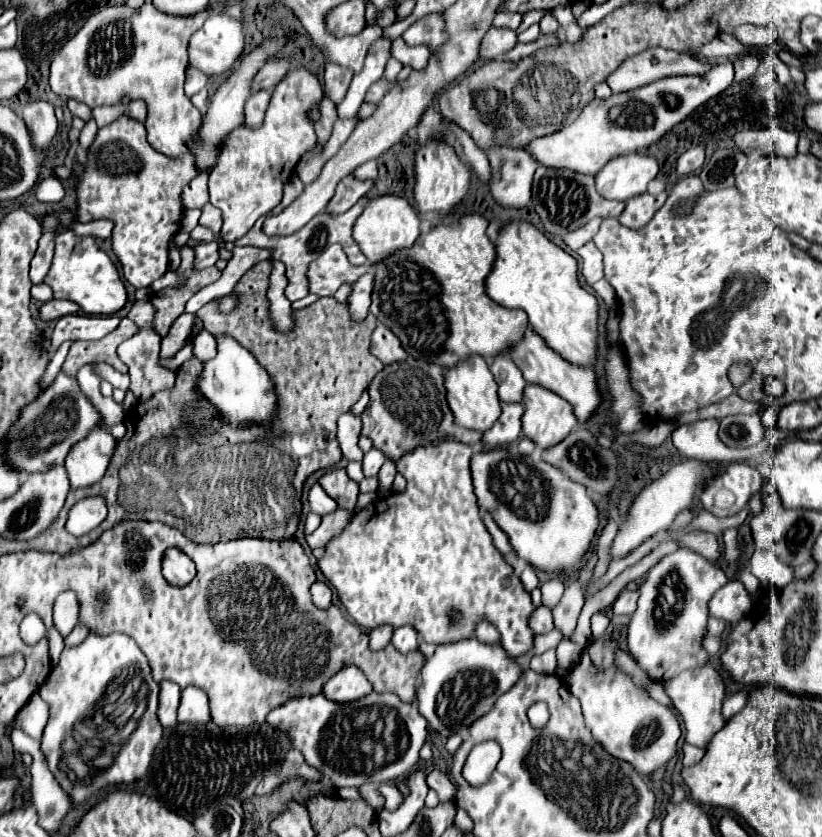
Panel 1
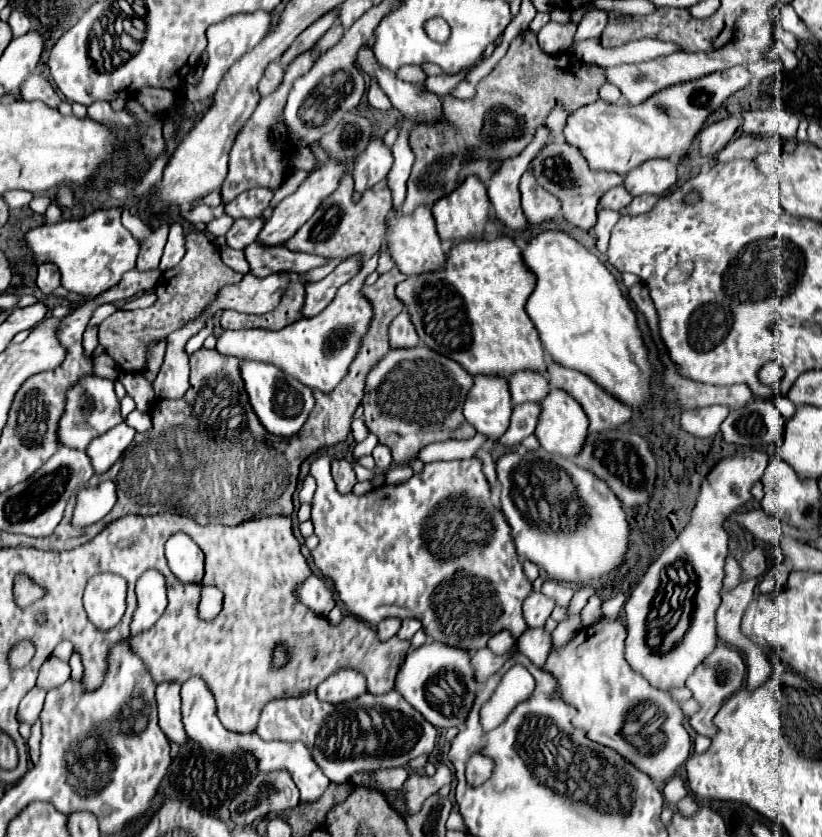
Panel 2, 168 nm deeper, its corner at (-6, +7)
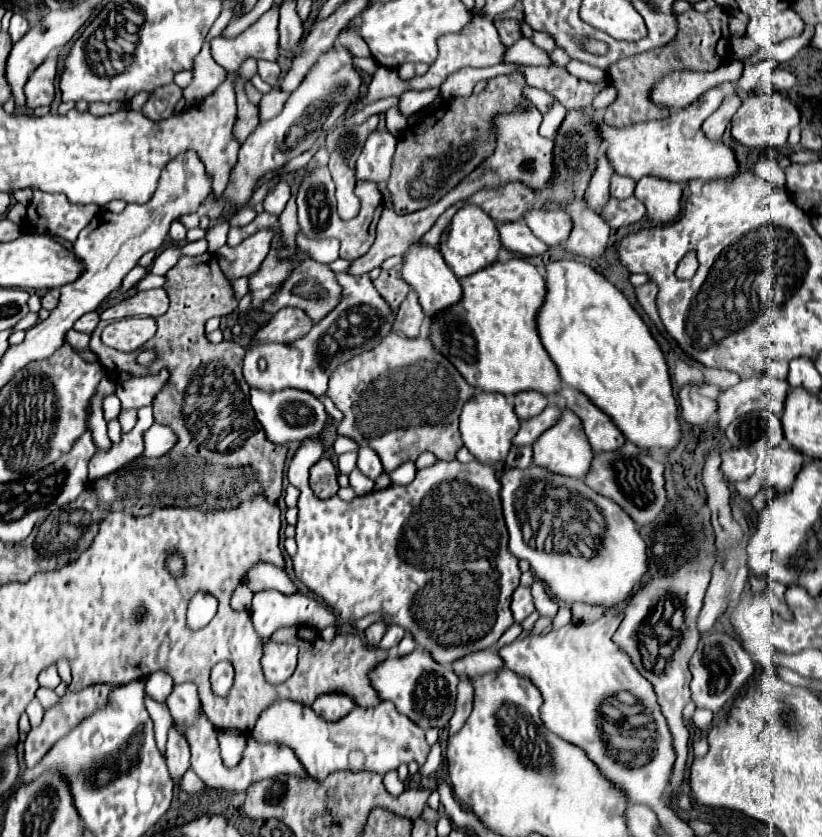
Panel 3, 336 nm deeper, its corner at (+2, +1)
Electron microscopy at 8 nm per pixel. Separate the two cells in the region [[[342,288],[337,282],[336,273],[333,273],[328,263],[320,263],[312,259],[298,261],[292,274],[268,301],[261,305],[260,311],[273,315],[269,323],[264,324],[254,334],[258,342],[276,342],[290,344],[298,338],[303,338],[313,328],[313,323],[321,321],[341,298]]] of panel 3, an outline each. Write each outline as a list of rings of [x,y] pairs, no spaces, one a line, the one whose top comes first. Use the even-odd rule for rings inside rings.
[[[304,259],[304,261],[296,263],[295,268],[292,269],[292,274],[280,285],[280,289],[273,293],[264,305],[261,305],[260,311],[274,315],[285,307],[299,307],[305,310],[313,323],[317,323],[335,308],[341,298],[341,291],[342,288],[337,282],[336,273],[331,271],[328,263]]]
[[[285,307],[254,334],[258,342],[290,344],[313,328],[313,320],[299,307]]]

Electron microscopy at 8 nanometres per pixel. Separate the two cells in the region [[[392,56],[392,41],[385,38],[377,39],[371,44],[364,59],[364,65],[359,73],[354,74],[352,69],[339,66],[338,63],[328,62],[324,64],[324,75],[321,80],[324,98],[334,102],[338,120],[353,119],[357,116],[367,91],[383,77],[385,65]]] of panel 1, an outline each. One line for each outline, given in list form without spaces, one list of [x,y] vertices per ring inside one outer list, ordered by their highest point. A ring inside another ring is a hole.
[[[380,38],[371,44],[364,65],[359,73],[354,74],[343,102],[335,105],[338,120],[356,118],[367,91],[383,77],[385,65],[391,56],[391,40]]]
[[[326,61],[324,75],[321,80],[324,98],[330,99],[335,105],[342,103],[353,77],[352,69]]]

